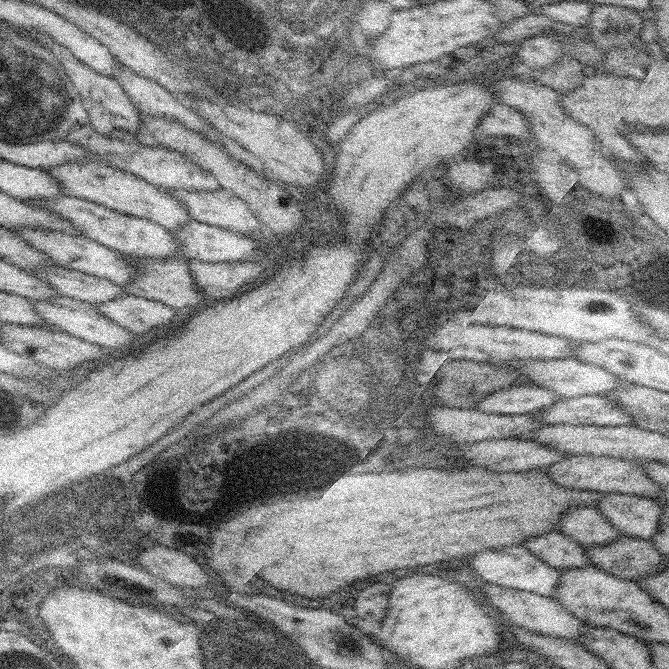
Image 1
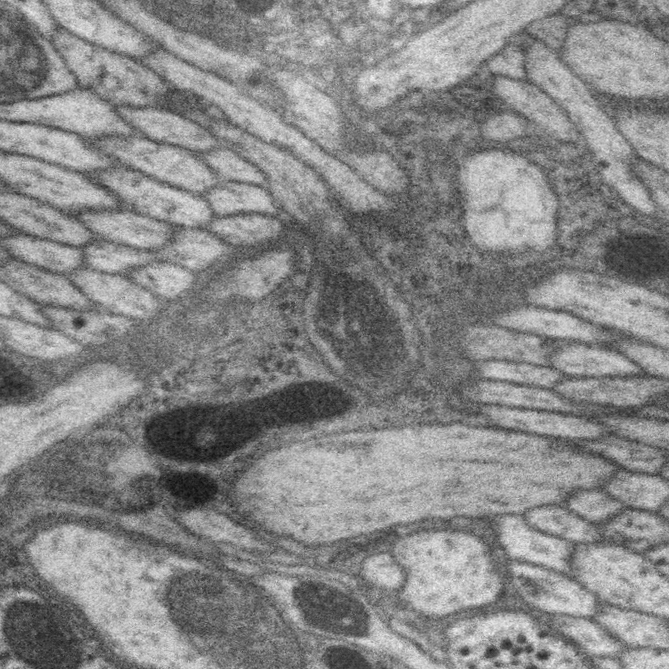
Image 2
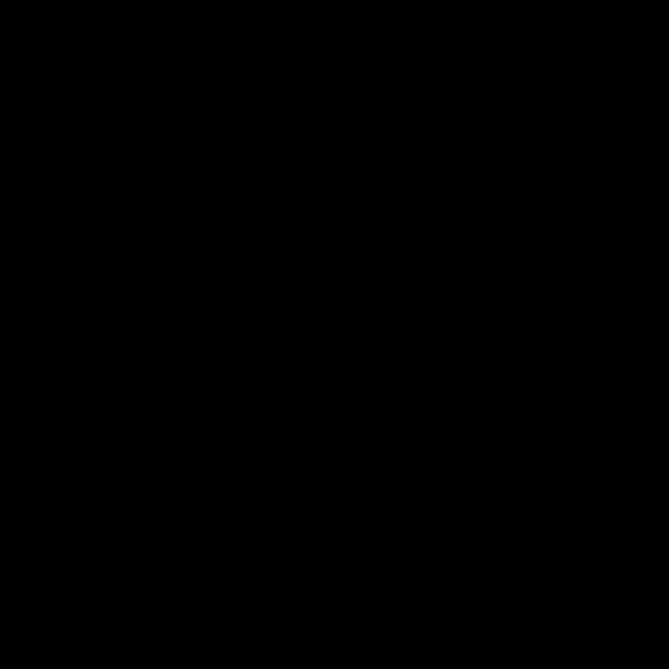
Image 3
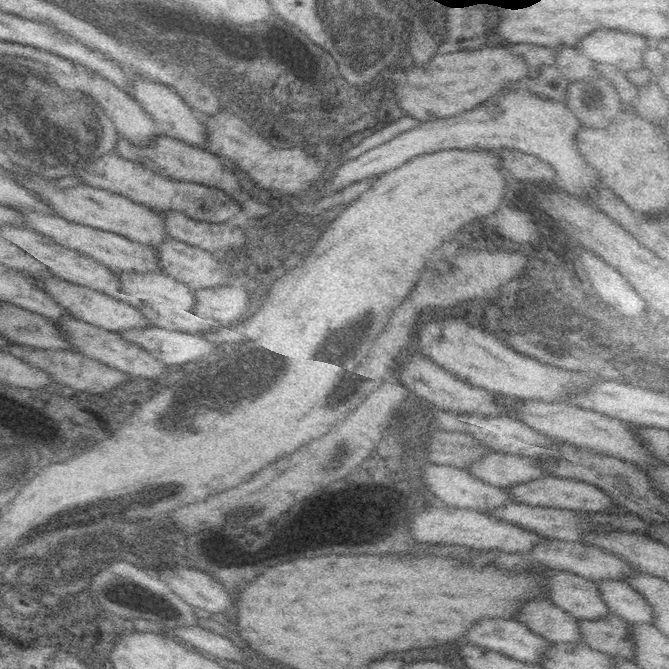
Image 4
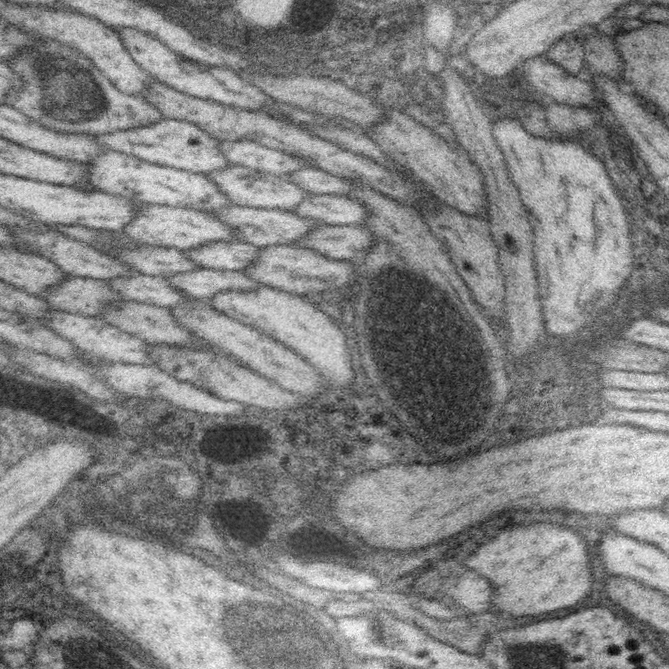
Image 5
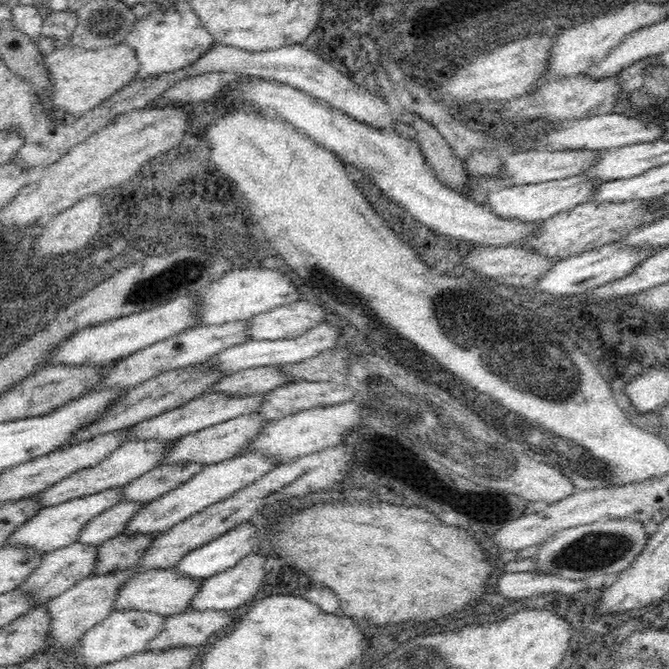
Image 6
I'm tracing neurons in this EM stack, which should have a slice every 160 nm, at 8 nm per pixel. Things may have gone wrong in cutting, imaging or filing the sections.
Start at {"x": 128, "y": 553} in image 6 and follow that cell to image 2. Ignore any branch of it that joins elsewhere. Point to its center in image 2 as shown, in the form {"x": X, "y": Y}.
{"x": 639, "y": 531}

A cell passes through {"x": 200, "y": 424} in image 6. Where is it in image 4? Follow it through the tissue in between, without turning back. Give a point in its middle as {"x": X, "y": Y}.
{"x": 569, "y": 493}

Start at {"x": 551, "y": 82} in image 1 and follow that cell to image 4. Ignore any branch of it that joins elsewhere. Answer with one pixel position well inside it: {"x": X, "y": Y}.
{"x": 596, "y": 103}

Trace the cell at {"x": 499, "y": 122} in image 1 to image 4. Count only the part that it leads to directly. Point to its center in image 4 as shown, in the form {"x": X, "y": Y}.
{"x": 520, "y": 166}

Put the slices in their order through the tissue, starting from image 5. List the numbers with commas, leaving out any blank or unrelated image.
5, 2, 1, 4, 6

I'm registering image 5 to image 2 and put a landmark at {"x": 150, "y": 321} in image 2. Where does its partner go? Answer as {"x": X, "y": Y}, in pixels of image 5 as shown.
{"x": 198, "y": 333}

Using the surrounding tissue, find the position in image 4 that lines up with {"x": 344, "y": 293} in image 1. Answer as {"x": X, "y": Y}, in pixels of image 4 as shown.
{"x": 380, "y": 314}

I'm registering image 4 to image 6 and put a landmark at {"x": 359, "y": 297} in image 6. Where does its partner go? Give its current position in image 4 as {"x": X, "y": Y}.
{"x": 330, "y": 332}

